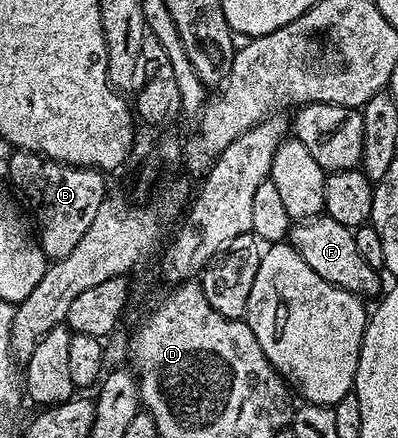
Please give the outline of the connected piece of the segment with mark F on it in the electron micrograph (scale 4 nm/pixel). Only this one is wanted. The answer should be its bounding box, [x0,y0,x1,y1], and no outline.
[287,213,382,297]

